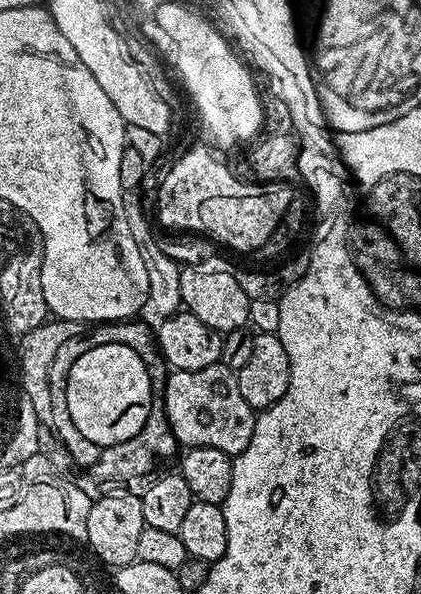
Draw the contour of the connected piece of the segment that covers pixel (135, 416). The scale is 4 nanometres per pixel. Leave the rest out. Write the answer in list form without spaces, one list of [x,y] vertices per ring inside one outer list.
[[[119,339],[85,351],[69,371],[68,403],[77,431],[101,447],[124,443],[137,435],[151,405],[149,371],[142,352],[136,346],[134,349],[131,345],[122,345]]]

